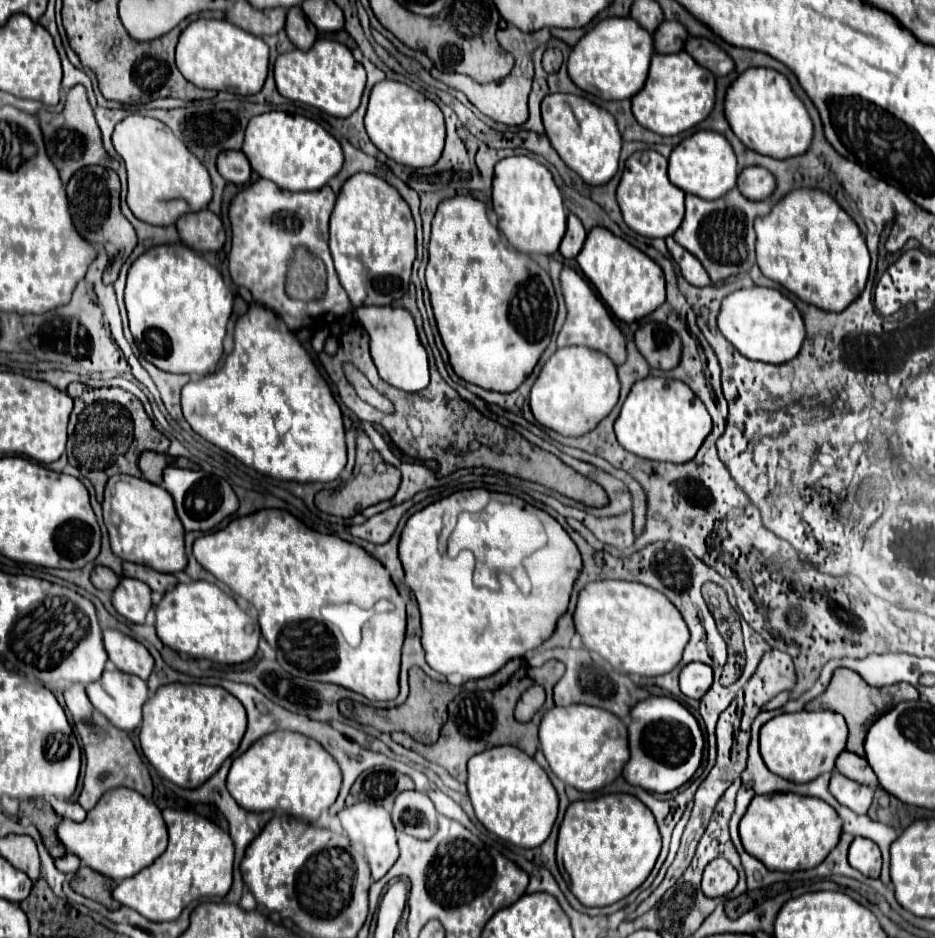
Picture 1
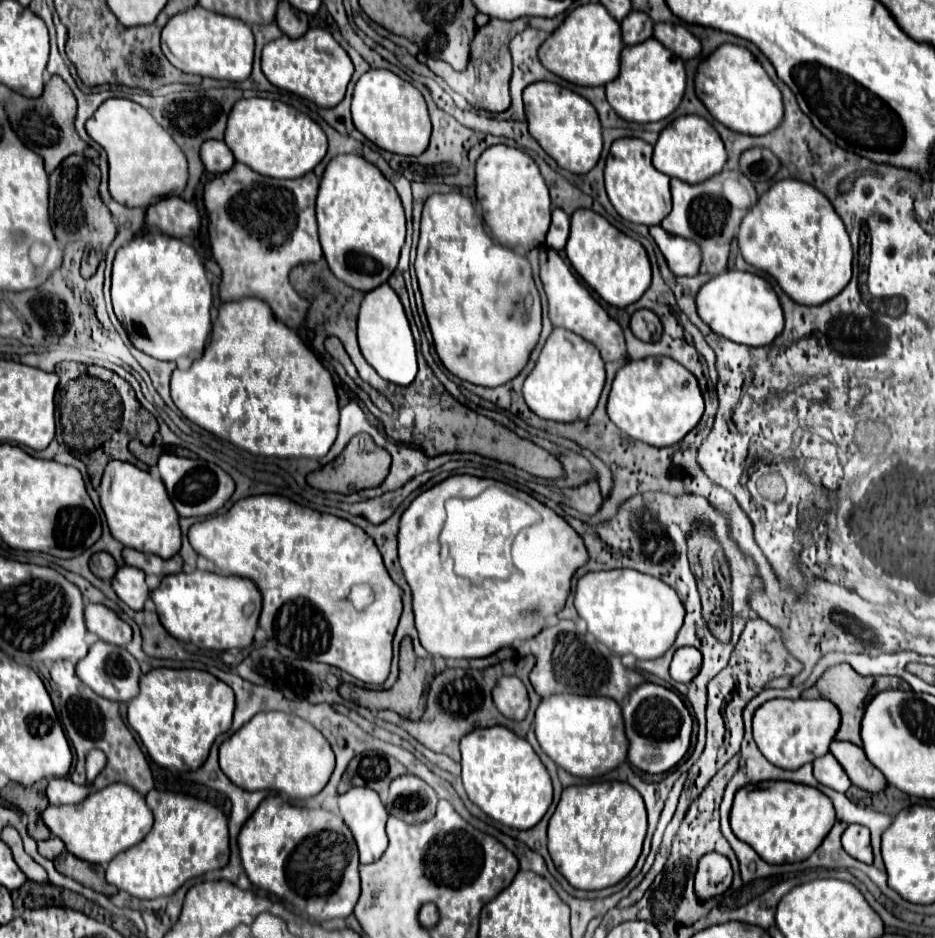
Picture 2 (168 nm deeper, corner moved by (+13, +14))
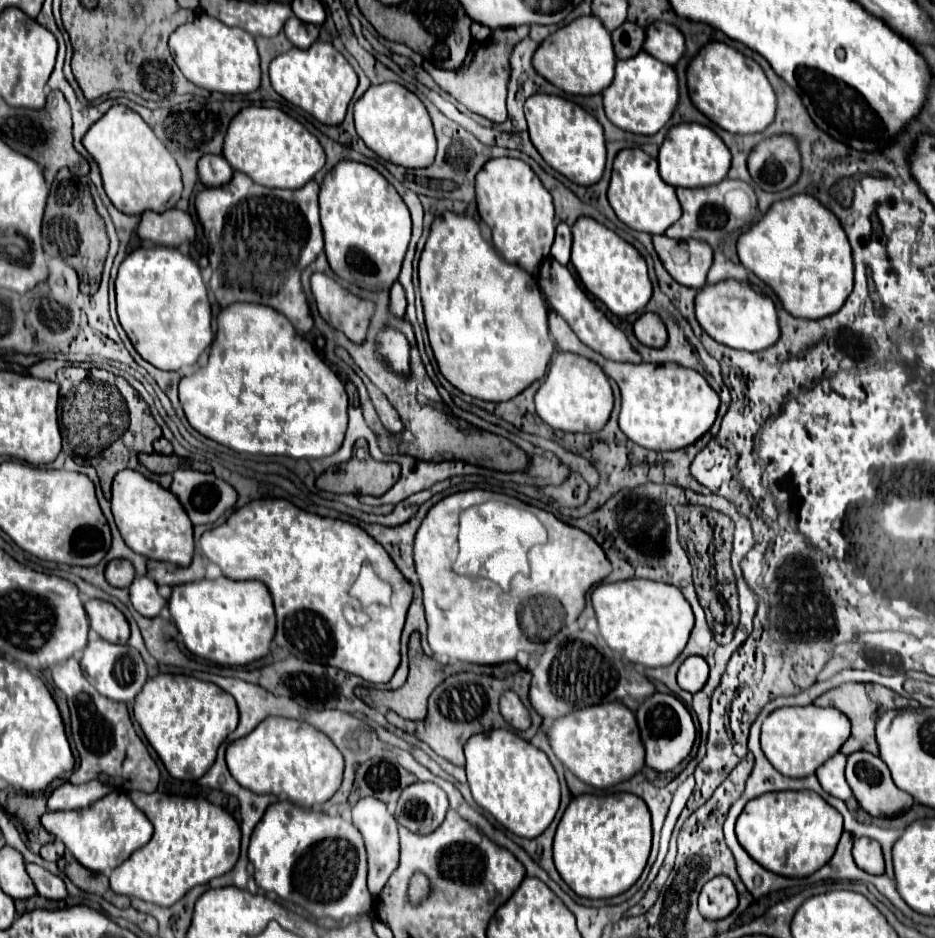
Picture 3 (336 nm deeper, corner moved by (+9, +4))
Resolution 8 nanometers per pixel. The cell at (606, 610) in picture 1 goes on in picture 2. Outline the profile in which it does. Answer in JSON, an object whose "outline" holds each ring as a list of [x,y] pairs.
{"outline":[[[612,569],[586,573],[576,583],[574,607],[586,621],[588,633],[612,649],[616,655],[634,655],[636,659],[662,657],[676,639],[684,621],[684,605],[676,591],[660,579],[632,569]]]}

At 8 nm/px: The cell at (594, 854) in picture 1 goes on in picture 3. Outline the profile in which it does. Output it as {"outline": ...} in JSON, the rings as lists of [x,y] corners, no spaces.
{"outline":[[[632,793],[578,795],[570,801],[554,837],[554,865],[566,885],[586,899],[608,899],[628,891],[642,875],[652,847],[648,807]]]}

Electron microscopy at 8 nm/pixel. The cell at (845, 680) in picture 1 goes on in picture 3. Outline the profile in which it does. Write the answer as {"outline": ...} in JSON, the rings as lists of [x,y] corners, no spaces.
{"outline":[[[846,683],[846,685],[834,687],[824,695],[830,701],[830,705],[840,709],[844,715],[848,715],[852,723],[852,735],[848,737],[848,741],[840,751],[844,755],[850,755],[854,751],[878,753],[876,733],[872,729],[878,721],[878,709],[870,699],[870,685]]]}

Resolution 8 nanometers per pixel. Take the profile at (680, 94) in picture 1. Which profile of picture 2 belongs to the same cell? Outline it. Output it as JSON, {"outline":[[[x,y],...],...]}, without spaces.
{"outline":[[[648,39],[640,45],[628,45],[622,53],[620,75],[606,85],[606,99],[614,111],[628,121],[652,123],[666,119],[676,111],[686,91],[684,61],[666,49],[658,39]]]}

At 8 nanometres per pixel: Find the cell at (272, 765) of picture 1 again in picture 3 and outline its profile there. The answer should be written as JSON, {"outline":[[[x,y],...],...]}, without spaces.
{"outline":[[[268,717],[256,731],[232,741],[226,749],[226,763],[242,787],[256,793],[284,793],[300,807],[326,803],[340,789],[344,771],[342,753],[322,731],[306,721],[286,717]]]}

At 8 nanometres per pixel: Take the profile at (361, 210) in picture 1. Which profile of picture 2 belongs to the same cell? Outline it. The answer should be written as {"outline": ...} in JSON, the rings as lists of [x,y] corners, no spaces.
{"outline":[[[358,155],[334,157],[320,181],[316,217],[324,259],[340,281],[358,291],[372,291],[388,281],[404,245],[406,219],[396,189],[376,165]]]}

